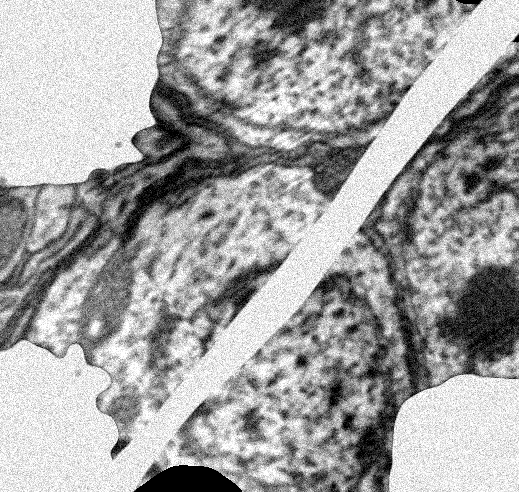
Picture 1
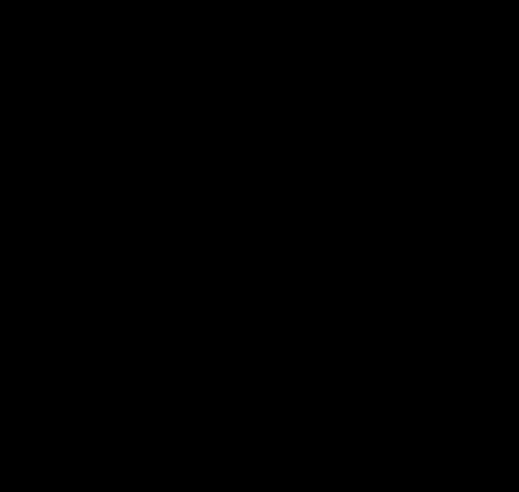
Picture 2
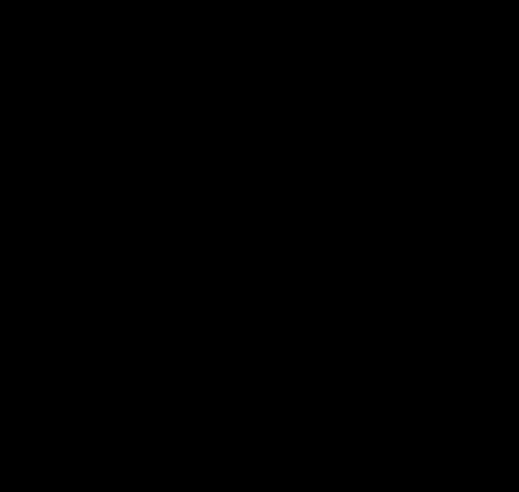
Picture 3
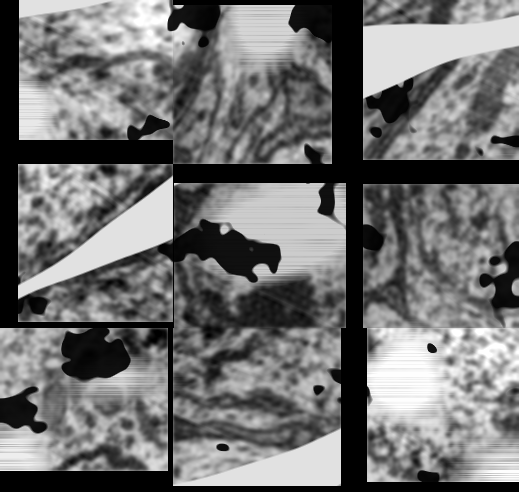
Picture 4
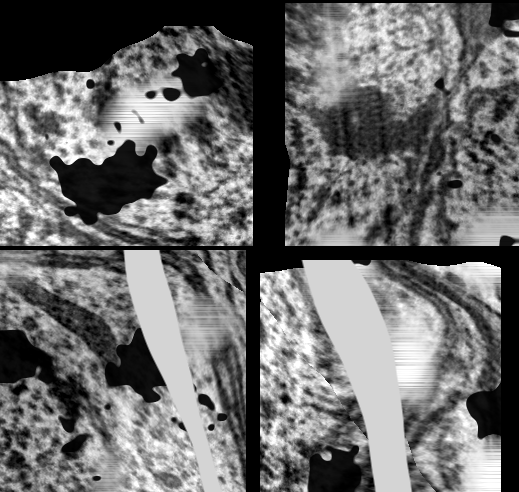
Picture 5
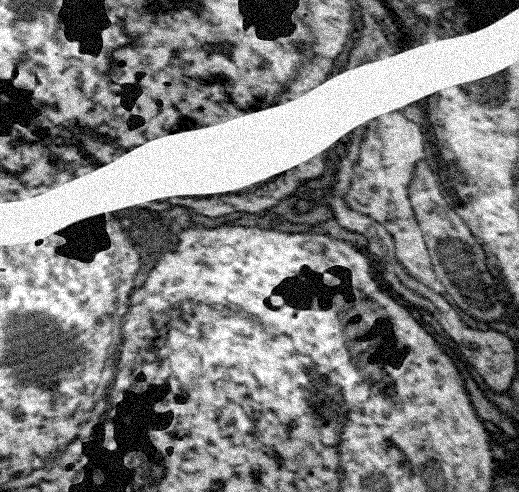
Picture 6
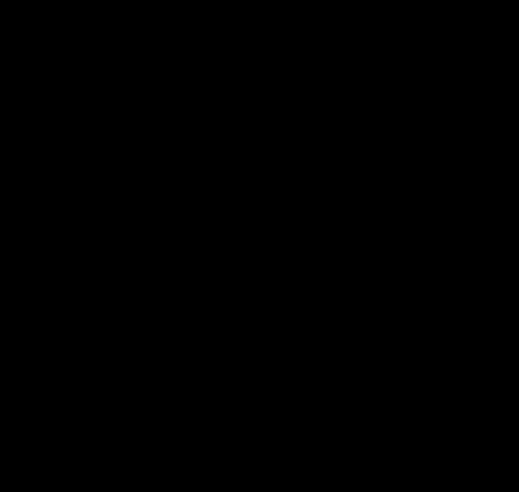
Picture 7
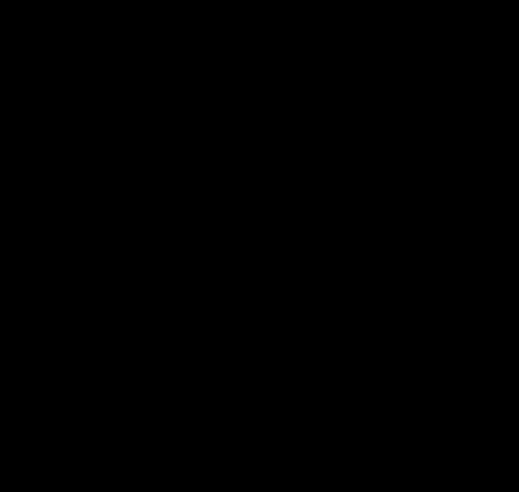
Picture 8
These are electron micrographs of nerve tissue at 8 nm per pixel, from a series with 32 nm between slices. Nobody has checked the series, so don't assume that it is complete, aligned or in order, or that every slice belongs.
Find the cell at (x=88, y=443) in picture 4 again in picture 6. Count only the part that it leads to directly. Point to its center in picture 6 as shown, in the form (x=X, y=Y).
(x=213, y=399)

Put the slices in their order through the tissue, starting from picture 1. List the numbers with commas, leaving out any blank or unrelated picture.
1, 6, 4, 5

